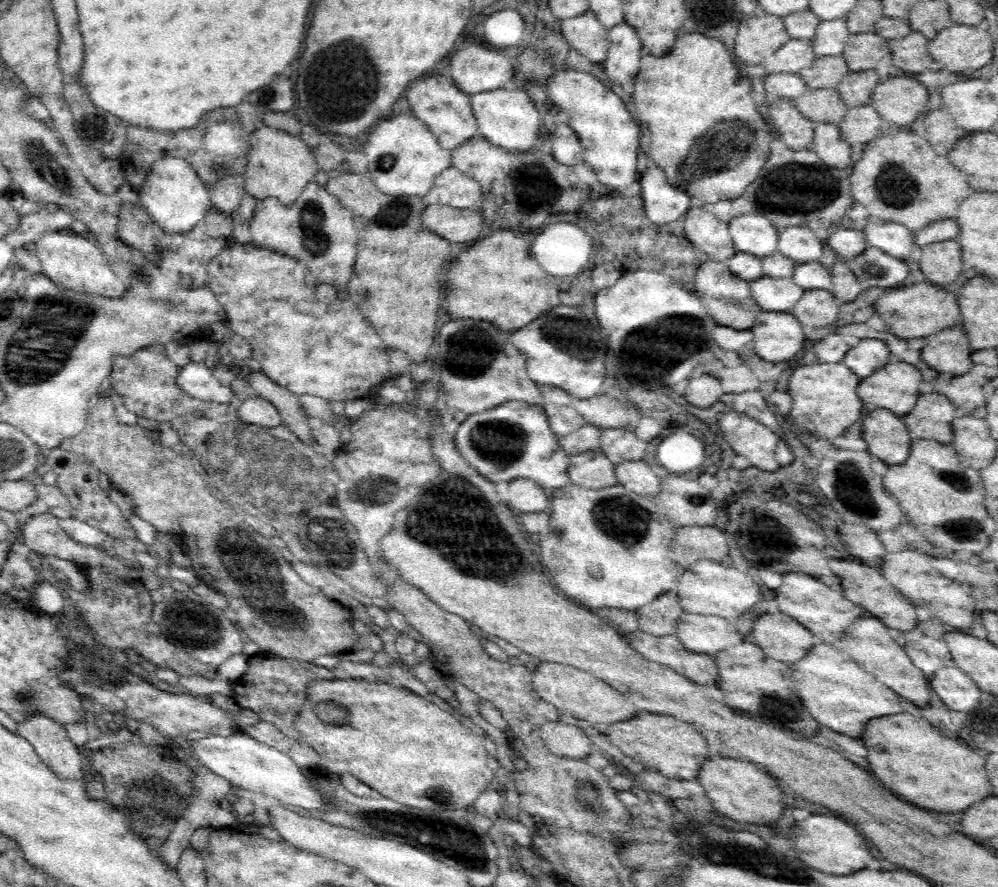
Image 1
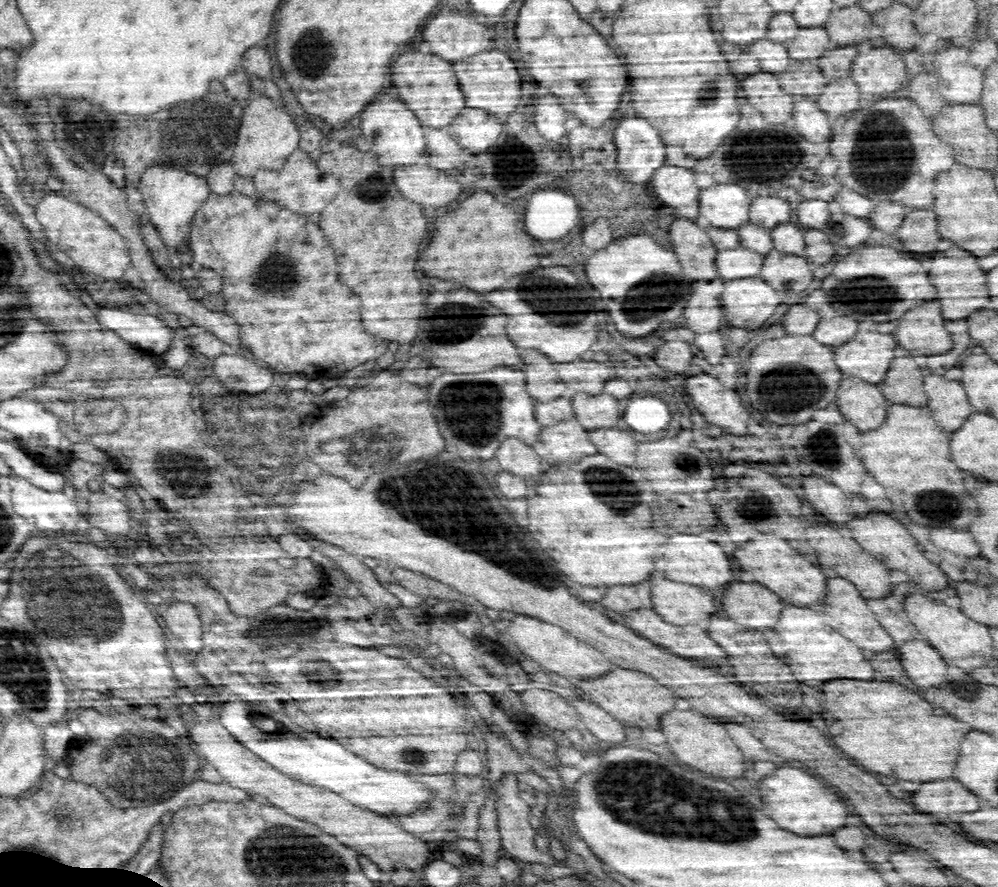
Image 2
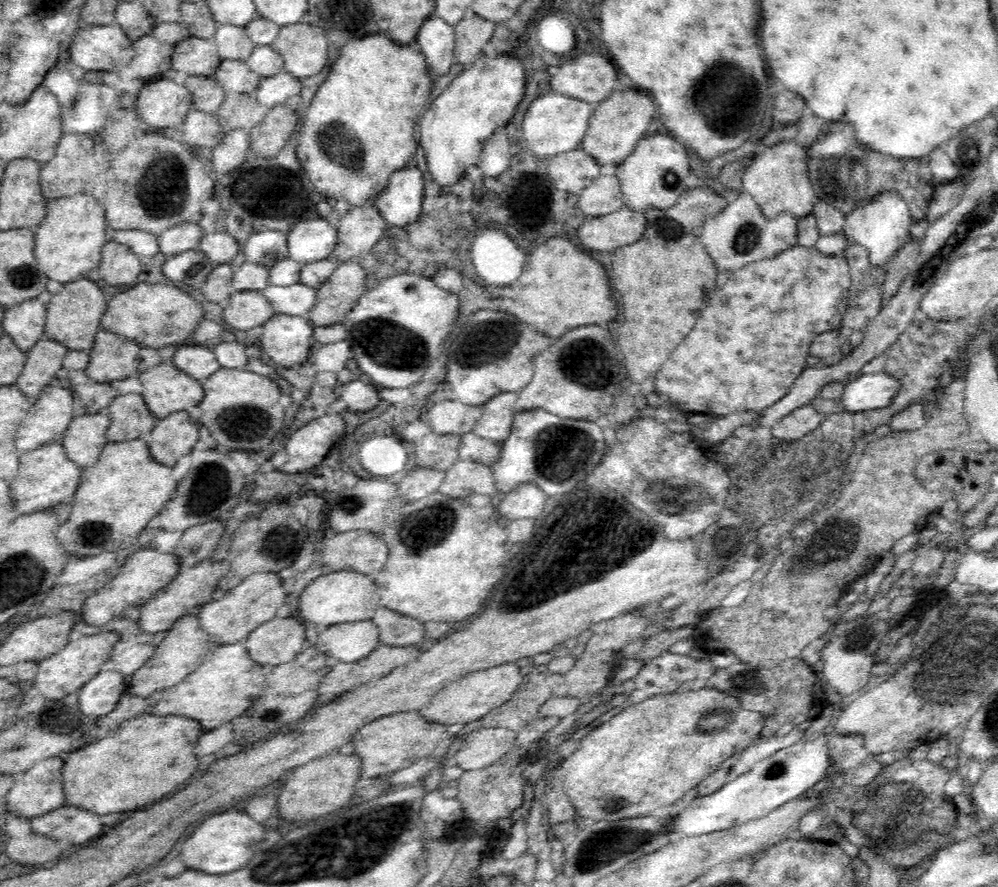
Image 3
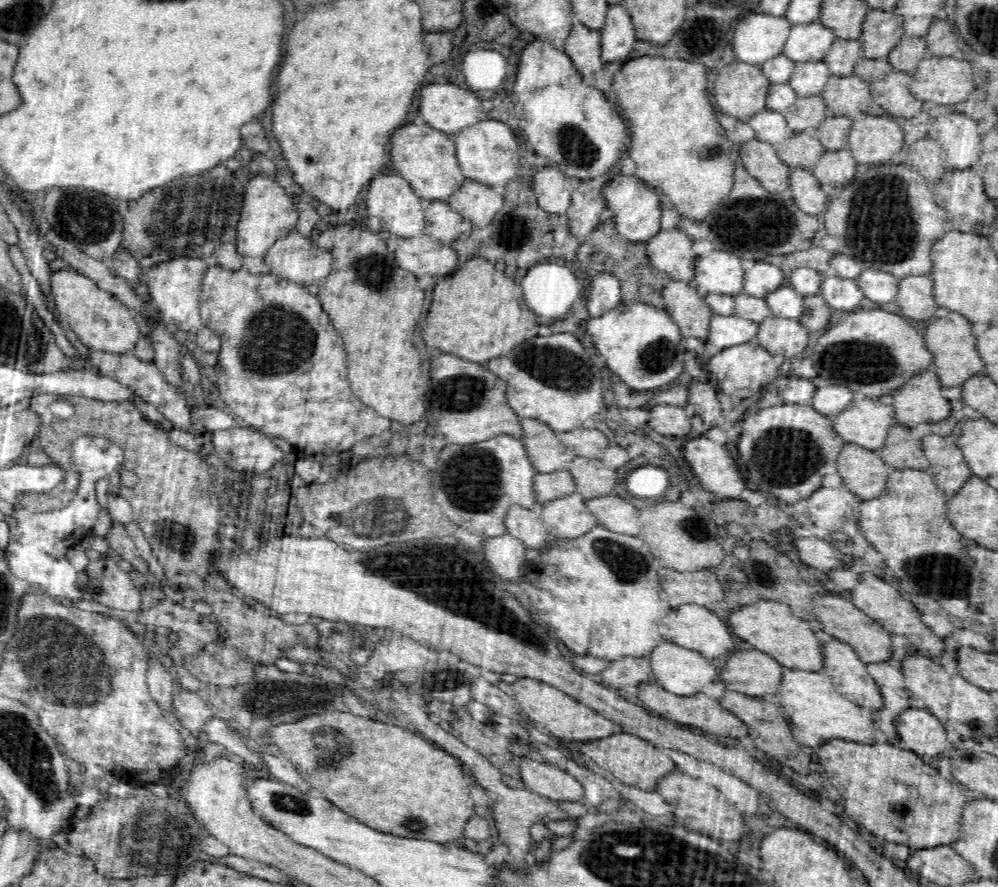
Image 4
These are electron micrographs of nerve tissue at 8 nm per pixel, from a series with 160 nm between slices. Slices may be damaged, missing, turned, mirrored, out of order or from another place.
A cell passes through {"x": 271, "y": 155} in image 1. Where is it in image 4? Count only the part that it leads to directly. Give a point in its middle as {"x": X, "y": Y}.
{"x": 268, "y": 213}

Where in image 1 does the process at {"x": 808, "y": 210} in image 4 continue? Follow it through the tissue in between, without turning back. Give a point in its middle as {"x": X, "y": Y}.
{"x": 827, "y": 143}

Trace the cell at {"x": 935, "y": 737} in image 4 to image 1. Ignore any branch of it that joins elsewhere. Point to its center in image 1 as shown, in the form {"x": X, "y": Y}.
{"x": 958, "y": 691}

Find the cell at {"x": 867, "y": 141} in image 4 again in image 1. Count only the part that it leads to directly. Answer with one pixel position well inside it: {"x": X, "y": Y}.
{"x": 900, "y": 101}

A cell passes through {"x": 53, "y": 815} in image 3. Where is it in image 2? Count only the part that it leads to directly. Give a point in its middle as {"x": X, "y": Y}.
{"x": 948, "y": 798}

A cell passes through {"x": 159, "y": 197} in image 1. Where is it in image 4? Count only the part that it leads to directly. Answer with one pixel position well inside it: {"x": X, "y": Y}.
{"x": 175, "y": 286}

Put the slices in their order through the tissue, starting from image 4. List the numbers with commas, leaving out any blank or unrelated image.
4, 2, 3, 1

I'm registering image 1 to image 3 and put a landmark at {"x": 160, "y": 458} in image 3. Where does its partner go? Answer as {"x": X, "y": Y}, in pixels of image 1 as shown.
{"x": 895, "y": 460}

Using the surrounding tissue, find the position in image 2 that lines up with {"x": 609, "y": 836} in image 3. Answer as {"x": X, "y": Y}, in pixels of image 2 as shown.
{"x": 417, "y": 785}

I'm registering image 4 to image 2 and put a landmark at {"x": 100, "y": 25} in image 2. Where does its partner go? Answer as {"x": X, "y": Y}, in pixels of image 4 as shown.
{"x": 101, "y": 89}

